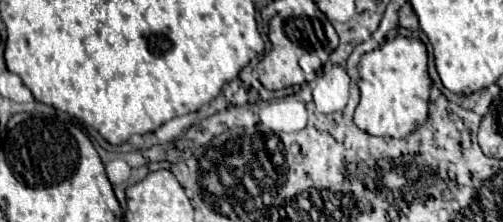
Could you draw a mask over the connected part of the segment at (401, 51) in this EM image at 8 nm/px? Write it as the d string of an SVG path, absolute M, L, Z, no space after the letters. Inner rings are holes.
M395 36L359 62L361 102L355 110L355 124L373 136L403 138L427 120L431 78L427 72L427 48L415 36Z

